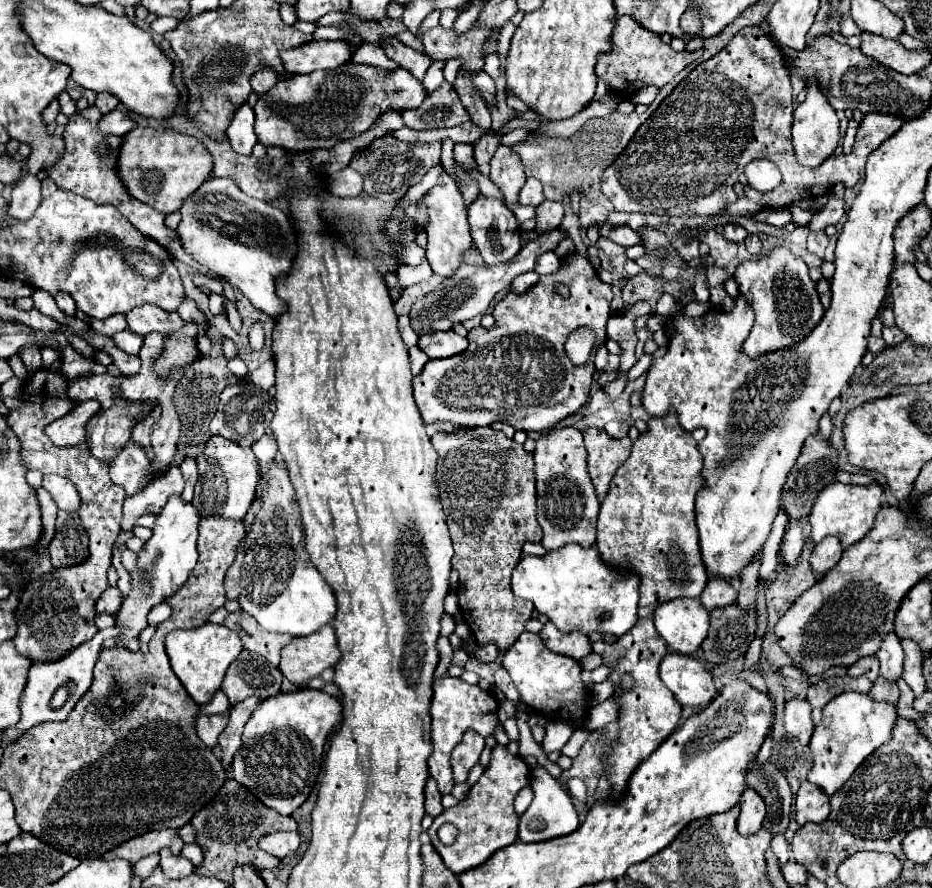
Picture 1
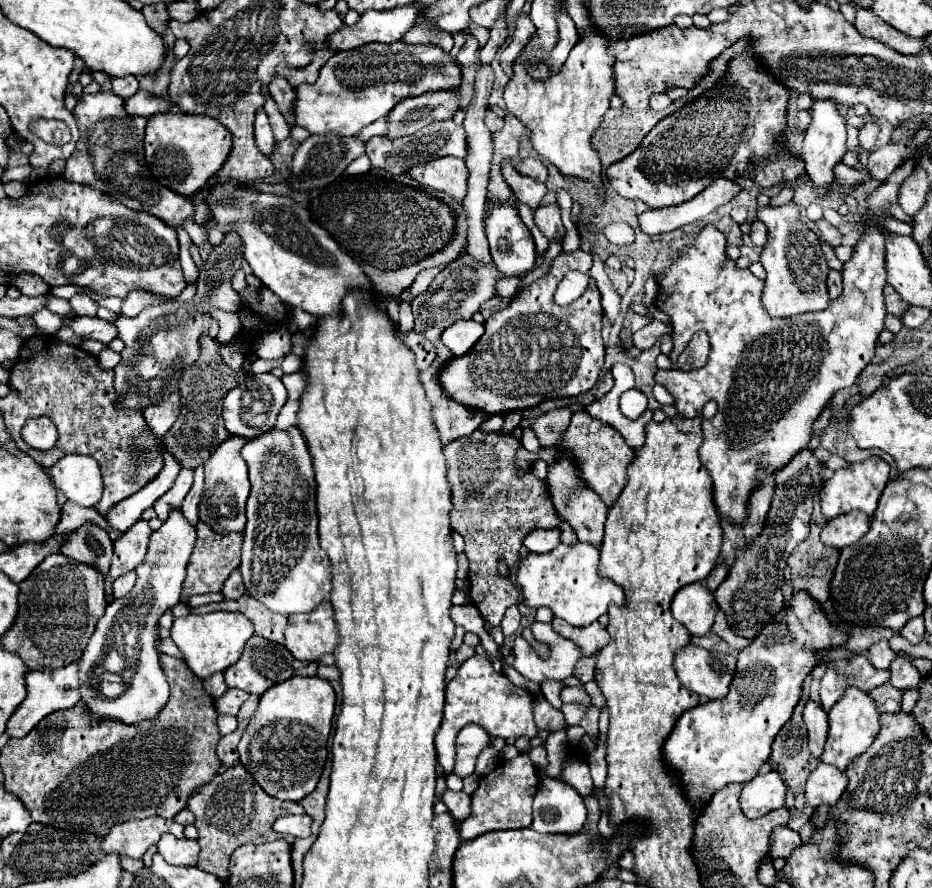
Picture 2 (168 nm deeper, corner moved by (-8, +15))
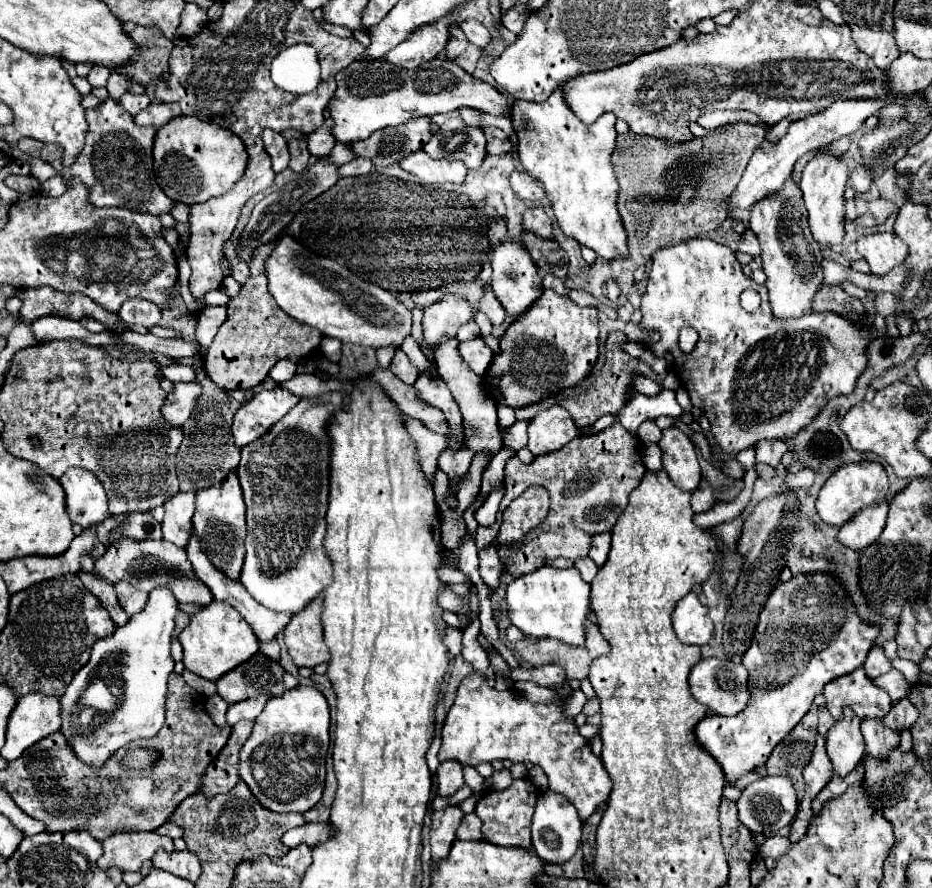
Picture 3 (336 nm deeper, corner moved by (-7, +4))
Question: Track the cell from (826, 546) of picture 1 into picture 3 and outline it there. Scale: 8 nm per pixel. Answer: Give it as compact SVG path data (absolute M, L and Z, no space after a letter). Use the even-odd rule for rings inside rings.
M891 497L883 499L883 503L875 503L875 507L865 507L855 515L855 519L849 519L841 531L839 531L839 541L855 551L861 551L875 543L885 527L887 511L889 511Z

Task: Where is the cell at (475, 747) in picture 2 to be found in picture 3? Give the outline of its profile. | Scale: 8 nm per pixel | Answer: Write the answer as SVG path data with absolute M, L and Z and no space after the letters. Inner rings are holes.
M443 761L437 767L437 795L451 797L459 787L463 787L463 765L457 761Z

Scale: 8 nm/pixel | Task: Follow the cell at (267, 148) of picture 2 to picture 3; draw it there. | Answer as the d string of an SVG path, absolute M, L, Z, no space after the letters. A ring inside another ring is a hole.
M271 129L263 131L263 141L265 141L265 149L273 159L273 171L281 173L283 169L287 169L289 165L289 149L287 149L287 141L281 133L275 133Z

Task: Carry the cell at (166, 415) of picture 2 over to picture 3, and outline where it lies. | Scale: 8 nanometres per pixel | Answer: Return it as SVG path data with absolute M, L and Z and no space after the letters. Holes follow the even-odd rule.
M175 383L171 395L161 409L163 417L171 425L181 425L191 417L191 411L199 399L199 383Z

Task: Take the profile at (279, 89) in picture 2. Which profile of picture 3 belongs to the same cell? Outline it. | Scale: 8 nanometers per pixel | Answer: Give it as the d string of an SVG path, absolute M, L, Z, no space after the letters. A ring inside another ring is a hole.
M291 139L289 141L289 151L291 151L291 163L289 169L293 173L303 173L307 163L309 163L309 149L307 149L307 139Z

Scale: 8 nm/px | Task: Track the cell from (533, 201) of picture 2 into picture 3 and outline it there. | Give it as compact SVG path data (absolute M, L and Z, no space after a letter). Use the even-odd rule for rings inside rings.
M529 209L523 215L523 229L531 231L543 239L555 239L551 221L543 209Z

